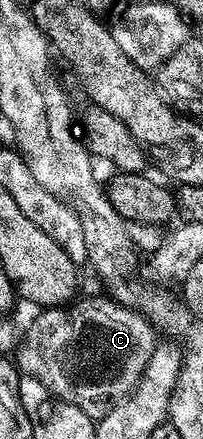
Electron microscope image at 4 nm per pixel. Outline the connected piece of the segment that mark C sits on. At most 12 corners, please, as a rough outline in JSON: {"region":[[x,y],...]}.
{"region":[[109,297],[37,312],[16,366],[97,421],[156,349]]}

